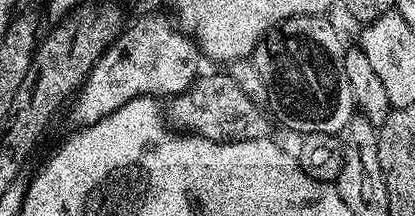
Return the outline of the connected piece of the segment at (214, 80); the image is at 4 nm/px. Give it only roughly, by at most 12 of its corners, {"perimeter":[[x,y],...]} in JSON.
{"perimeter":[[229,73],[173,96],[177,126],[213,143],[266,139],[259,100]]}

